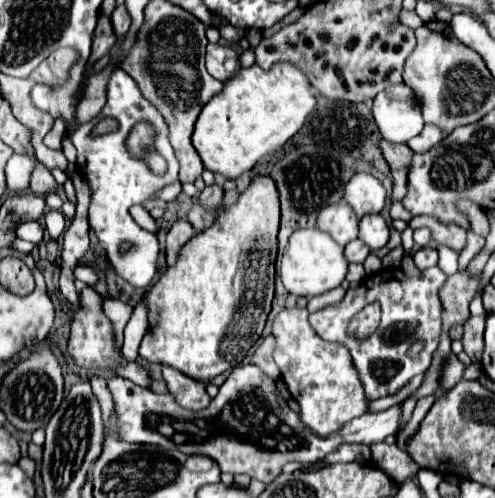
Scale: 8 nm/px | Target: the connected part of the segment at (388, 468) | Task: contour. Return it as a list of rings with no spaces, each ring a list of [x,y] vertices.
[[[380,442],[380,444],[372,444],[370,452],[372,452],[372,460],[390,478],[396,478],[396,482],[404,482],[406,478],[418,474],[418,466],[414,466],[414,460],[396,446]]]

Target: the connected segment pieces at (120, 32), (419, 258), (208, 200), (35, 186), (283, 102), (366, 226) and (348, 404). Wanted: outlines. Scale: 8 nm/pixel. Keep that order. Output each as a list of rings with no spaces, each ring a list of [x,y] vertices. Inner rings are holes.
[[[116,6],[116,10],[112,12],[112,26],[114,26],[114,32],[116,36],[124,36],[130,28],[130,14],[126,10],[126,6]]]
[[[432,246],[420,248],[418,252],[414,252],[412,258],[414,258],[414,262],[416,262],[416,266],[418,266],[420,270],[438,264],[438,252],[436,252],[436,248],[432,248]]]
[[[212,184],[212,186],[206,186],[200,192],[200,198],[198,200],[206,208],[220,208],[222,206],[222,198],[224,198],[224,188],[220,184]]]
[[[38,164],[36,170],[32,172],[32,178],[30,178],[30,190],[38,196],[44,196],[54,188],[54,184],[56,184],[56,180],[52,178],[50,170],[46,166]]]
[[[278,62],[268,72],[254,64],[230,78],[222,94],[216,94],[202,108],[194,126],[194,148],[208,170],[234,180],[298,134],[314,108],[316,96],[310,80],[296,64]]]
[[[366,214],[360,220],[360,236],[372,250],[382,248],[390,238],[390,226],[382,214]]]
[[[301,297],[295,306],[284,308],[276,316],[272,326],[272,334],[276,338],[274,362],[278,364],[282,380],[286,382],[292,398],[300,404],[302,422],[306,422],[312,432],[320,436],[330,436],[352,418],[366,414],[370,402],[364,396],[364,386],[358,378],[346,346],[322,340],[311,329],[308,317],[305,297]]]

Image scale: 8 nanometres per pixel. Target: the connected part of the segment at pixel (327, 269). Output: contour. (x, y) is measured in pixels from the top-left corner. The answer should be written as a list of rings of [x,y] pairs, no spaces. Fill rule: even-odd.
[[[315,224],[311,227],[304,226],[290,236],[290,242],[282,256],[278,272],[288,292],[296,296],[312,298],[332,288],[338,288],[344,282],[346,272],[348,272],[348,260],[344,256],[344,248],[338,242],[334,242],[330,234],[322,232]]]

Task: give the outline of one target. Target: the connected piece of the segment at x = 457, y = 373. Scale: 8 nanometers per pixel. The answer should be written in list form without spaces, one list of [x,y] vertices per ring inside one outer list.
[[[452,354],[444,366],[444,372],[442,372],[442,380],[440,380],[440,386],[446,386],[446,390],[450,386],[454,386],[454,380],[460,380],[462,378],[462,370],[464,370],[464,364]]]

